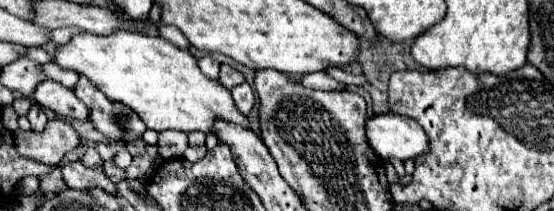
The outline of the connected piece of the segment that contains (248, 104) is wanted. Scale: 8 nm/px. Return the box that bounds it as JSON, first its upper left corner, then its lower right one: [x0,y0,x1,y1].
[232,83,254,115]

